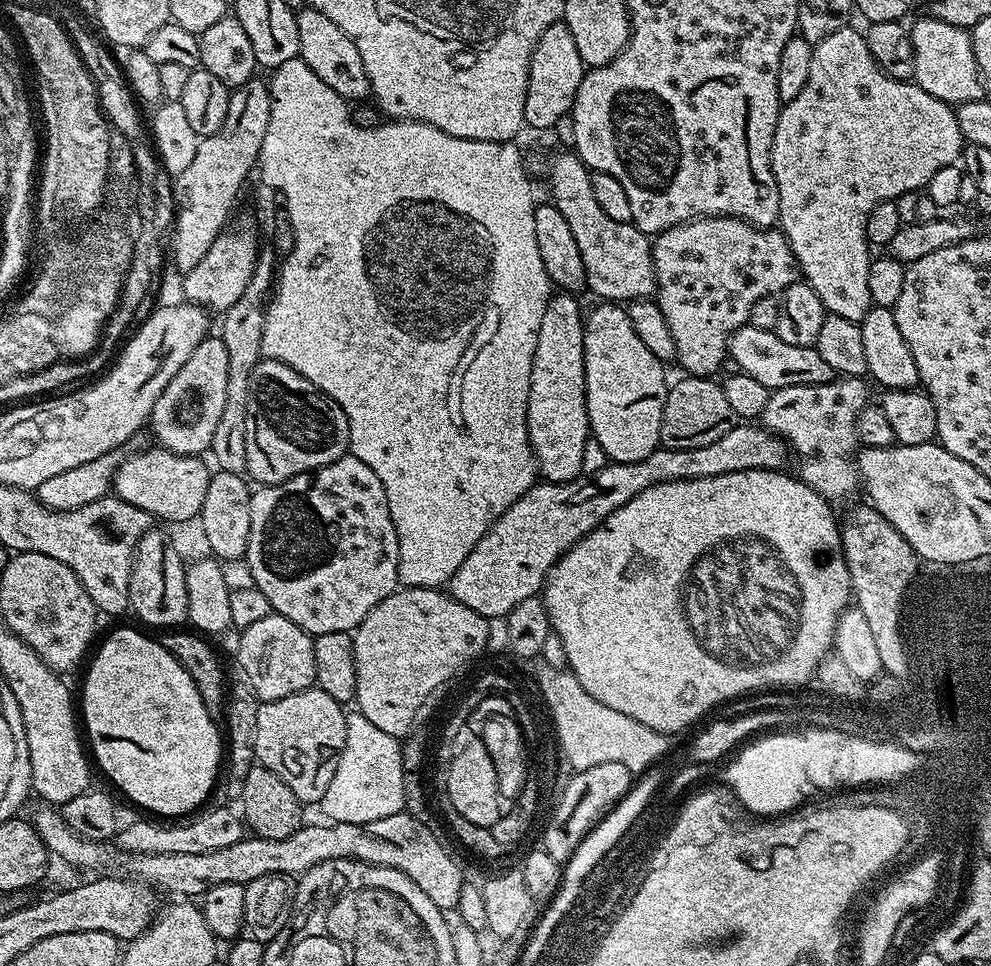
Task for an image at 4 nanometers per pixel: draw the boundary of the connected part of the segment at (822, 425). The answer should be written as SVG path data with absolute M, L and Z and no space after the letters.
M845 376L814 386L786 386L775 389L766 402L763 427L786 441L794 456L800 459L800 480L830 502L844 500L858 488L852 455L858 448L856 419L870 403L864 382L859 376Z

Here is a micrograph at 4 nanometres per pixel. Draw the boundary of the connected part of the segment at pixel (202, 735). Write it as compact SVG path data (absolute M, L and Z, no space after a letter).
M136 628L114 629L101 642L100 649L98 644L96 657L95 652L91 657L92 665L84 676L84 708L82 704L86 744L95 767L100 767L112 779L111 787L117 793L129 796L138 807L148 811L145 813L160 818L184 818L209 803L208 795L220 772L222 732L206 710L202 694L198 694L198 686L194 686L194 678L186 674L174 654L160 645L159 639L151 640Z

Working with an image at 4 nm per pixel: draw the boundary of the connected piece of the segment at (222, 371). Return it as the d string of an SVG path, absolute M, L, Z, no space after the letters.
M209 334L203 342L186 358L186 366L170 378L170 386L162 390L158 402L154 402L154 410L150 417L150 429L156 435L155 443L165 452L182 454L183 456L200 456L211 449L214 442L214 429L222 418L222 406L226 406L226 342L222 342L219 335Z

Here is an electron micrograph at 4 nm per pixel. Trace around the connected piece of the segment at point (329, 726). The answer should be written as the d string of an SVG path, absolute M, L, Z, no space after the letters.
M315 686L290 694L290 698L263 702L257 710L255 759L263 768L274 770L274 774L294 790L301 805L319 805L334 778L334 770L338 770L347 721L341 704Z

